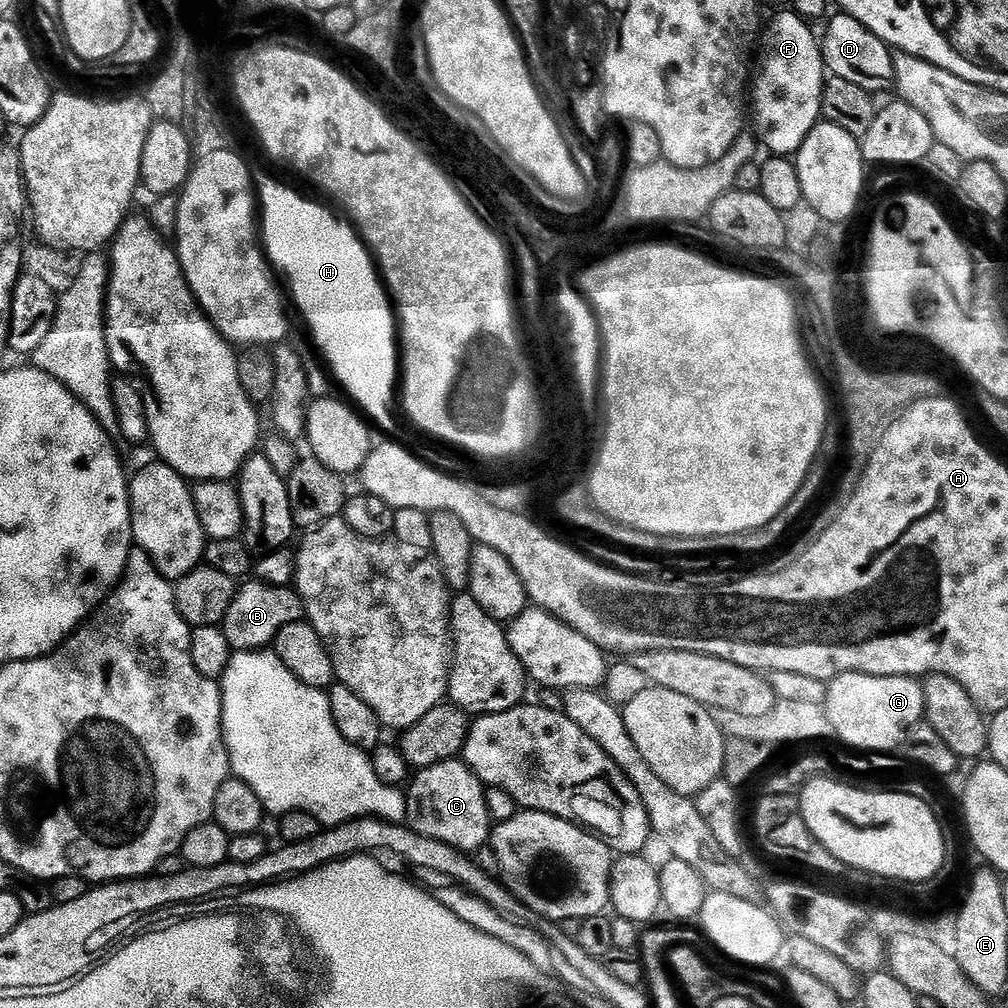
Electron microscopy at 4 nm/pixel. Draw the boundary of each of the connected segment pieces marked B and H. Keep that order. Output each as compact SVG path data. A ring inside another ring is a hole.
M252 578L237 587L236 597L226 612L222 627L233 650L258 652L267 649L287 624L299 624L305 616L304 600L295 587L270 585Z
M268 180L261 188L259 185L258 204L262 209L262 244L266 249L267 259L277 269L280 267L284 271L284 276L292 287L292 296L296 299L301 314L308 319L312 336L316 339L317 346L324 351L337 382L353 396L351 399L359 405L369 421L377 420L382 427L390 427L392 395L395 392L397 395L398 392L398 372L390 364L393 354L392 320L388 320L388 308L384 308L390 296L382 283L381 273L374 263L371 251L355 227L347 223L339 224L334 213L299 196L294 189L287 188L284 184Z

